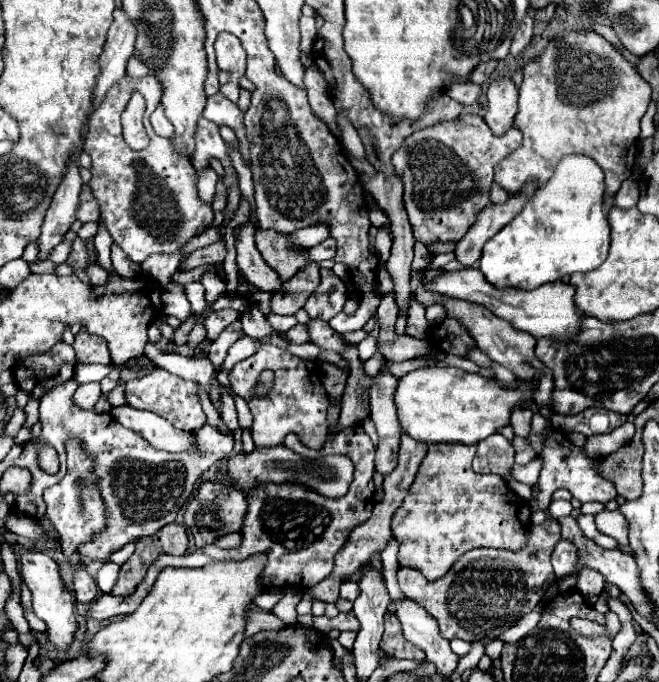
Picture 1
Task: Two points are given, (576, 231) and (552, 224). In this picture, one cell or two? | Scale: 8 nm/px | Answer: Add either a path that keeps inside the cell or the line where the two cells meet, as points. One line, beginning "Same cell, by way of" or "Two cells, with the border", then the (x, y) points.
Same cell, by way of (565, 224)

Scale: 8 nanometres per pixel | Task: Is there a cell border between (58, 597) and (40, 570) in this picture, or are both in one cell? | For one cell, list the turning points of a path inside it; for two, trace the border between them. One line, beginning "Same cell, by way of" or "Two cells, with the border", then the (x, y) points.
Same cell, by way of (51, 584)

